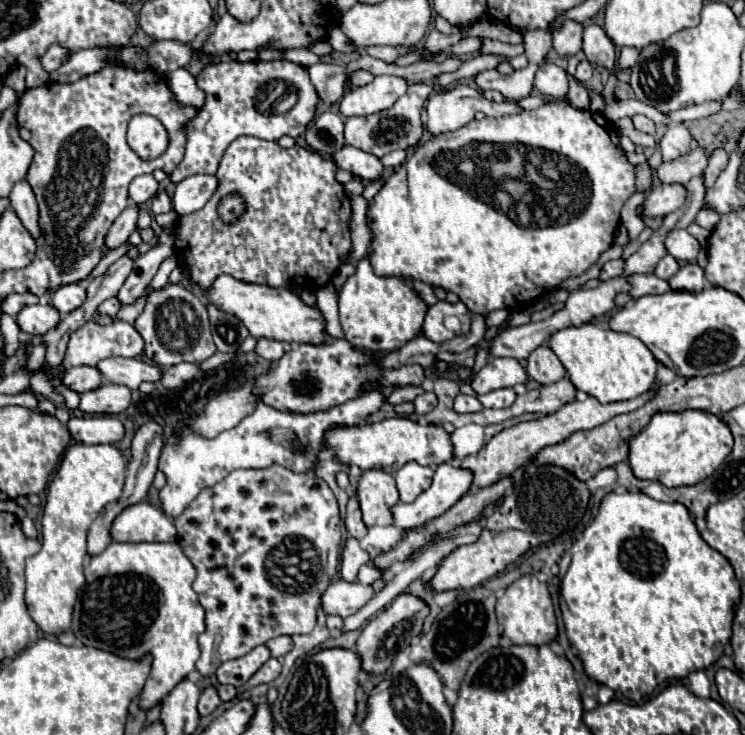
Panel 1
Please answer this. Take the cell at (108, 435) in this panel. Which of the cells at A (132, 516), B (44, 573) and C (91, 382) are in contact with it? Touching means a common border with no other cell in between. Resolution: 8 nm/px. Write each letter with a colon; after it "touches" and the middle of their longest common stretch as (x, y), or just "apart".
A: apart
B: touches (93, 443)
C: apart

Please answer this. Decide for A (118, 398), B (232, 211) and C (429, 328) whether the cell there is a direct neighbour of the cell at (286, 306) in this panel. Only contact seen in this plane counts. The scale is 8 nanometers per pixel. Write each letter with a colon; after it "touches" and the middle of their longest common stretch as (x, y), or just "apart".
A: apart
B: apart
C: apart

